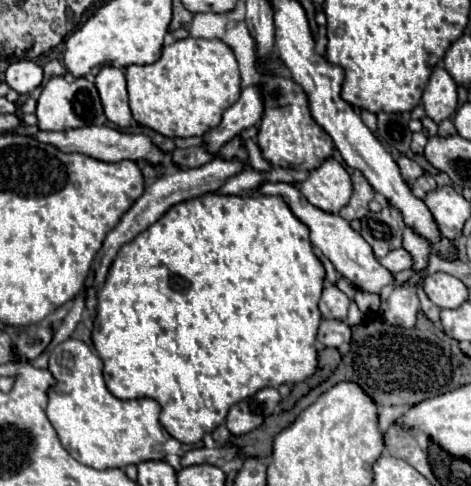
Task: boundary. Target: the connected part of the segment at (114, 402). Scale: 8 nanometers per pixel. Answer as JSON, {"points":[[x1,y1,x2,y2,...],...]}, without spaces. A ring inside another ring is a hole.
{"points":[[68,338,58,344,50,352,48,370,56,378,56,386,50,388,46,414,72,458,98,470,126,468,130,464,164,458,150,450,154,444,166,440,158,420,160,404,150,398,118,400,112,396,102,376,102,360,82,340]]}

